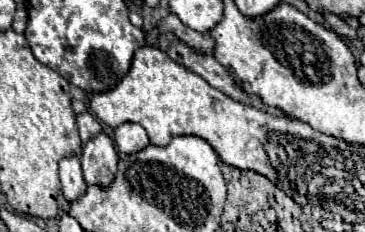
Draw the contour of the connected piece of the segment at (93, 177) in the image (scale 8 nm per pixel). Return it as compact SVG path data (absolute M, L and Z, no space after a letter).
M104 132L84 144L80 162L86 184L94 184L94 186L112 184L118 166L118 154L114 150L112 140Z

